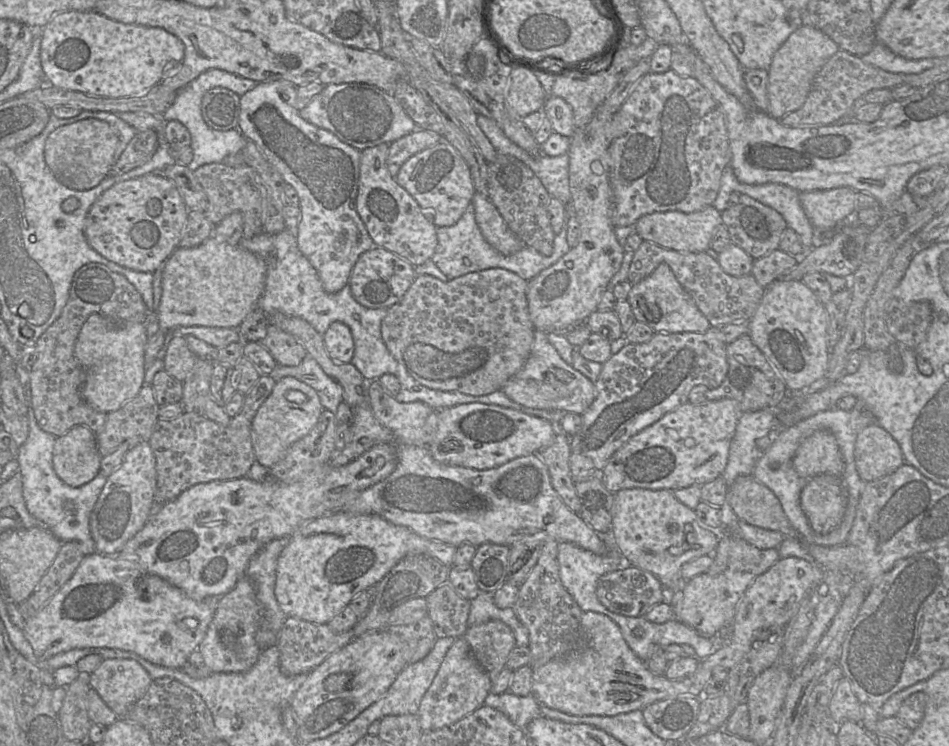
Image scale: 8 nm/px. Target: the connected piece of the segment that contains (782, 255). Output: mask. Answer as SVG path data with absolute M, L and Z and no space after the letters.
M777 249L762 258L754 260L751 274L760 286L767 288L797 263L792 255Z

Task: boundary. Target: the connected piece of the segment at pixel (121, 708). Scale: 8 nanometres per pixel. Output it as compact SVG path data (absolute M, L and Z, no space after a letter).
M104 659L101 664L88 675L90 688L94 689L107 706L120 718L123 718L134 704L145 695L152 681L146 669L131 659Z

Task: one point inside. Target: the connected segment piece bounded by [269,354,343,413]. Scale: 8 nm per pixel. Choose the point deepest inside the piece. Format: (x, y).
(330, 392)

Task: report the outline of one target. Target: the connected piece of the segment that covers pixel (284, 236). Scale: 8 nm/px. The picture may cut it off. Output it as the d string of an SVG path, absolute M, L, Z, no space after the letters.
M288 229L277 234L261 233L252 238L243 237L239 245L258 255L266 264L265 285L258 301L258 308L266 314L281 312L301 318L307 321L321 336L333 322L341 322L348 326L354 341L351 364L367 381L377 380L385 374L395 376L400 382L400 390L394 397L398 402L422 402L433 409L467 403L483 403L521 412L522 405L508 398L502 390L482 396L471 396L459 392L433 390L416 382L407 370L393 358L382 339L381 324L387 314L387 309L369 309L360 305L354 299L349 283L337 293L325 292L316 270L299 251L295 235Z

